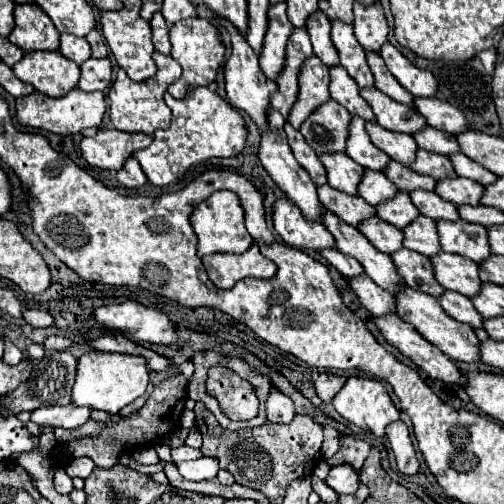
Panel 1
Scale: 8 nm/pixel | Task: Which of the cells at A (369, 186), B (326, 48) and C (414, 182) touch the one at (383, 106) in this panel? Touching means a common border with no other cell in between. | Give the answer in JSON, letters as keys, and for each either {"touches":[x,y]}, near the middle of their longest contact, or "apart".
{"A":"apart","B":"apart","C":"apart"}

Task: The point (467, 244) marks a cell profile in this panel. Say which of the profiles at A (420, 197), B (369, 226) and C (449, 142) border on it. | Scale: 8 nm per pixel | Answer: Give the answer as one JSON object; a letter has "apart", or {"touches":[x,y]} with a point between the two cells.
{"A":{"touches":[447,220]},"B":"apart","C":"apart"}

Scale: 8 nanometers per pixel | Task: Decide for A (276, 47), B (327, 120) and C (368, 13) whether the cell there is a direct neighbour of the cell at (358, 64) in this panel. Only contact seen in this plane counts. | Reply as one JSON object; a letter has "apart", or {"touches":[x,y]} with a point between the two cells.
{"A":"apart","B":"apart","C":{"touches":[357,40]}}

